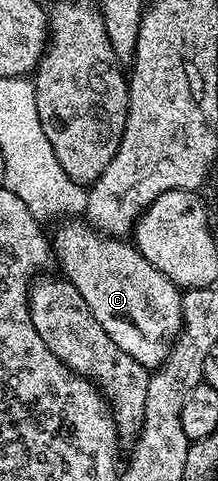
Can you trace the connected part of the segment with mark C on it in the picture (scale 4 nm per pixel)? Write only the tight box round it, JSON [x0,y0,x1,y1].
[51,218,181,370]

